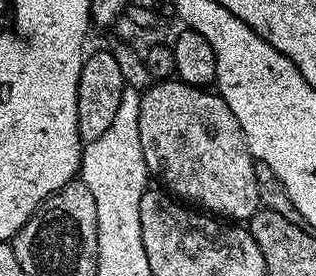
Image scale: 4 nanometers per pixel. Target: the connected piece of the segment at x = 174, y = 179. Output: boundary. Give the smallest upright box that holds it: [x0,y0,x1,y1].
[140,80,260,220]

